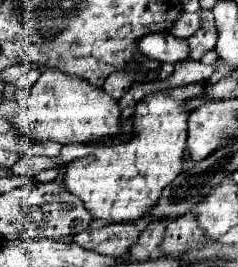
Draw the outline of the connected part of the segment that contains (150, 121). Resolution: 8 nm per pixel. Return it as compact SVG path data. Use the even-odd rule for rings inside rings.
M189 84L145 96L135 106L135 136L129 142L97 144L89 156L67 164L65 188L83 200L93 220L125 224L149 216L149 208L155 206L163 188L183 172L189 116L185 102L201 92L203 84Z

